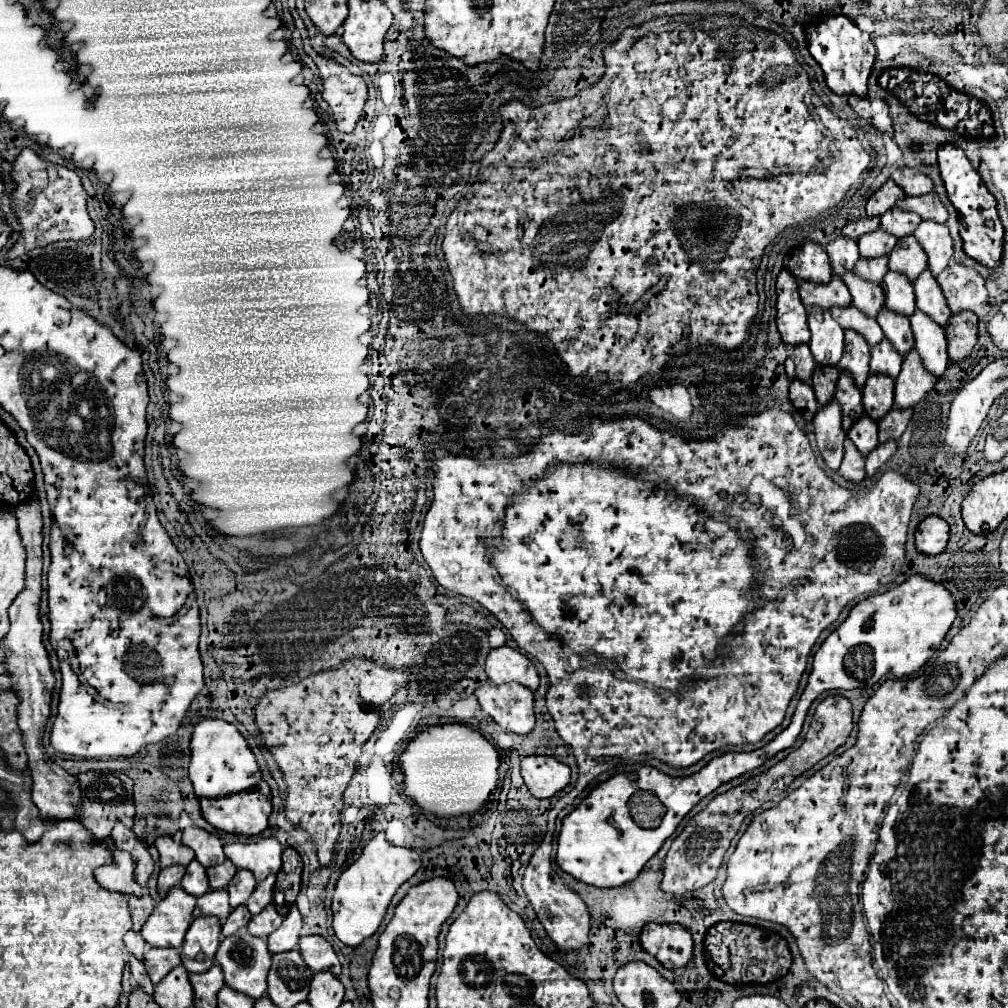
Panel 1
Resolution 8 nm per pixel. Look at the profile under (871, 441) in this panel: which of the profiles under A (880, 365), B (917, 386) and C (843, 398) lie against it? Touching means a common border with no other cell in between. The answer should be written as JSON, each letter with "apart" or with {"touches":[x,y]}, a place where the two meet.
{"A":"apart","B":"apart","C":{"touches":[855,421]}}

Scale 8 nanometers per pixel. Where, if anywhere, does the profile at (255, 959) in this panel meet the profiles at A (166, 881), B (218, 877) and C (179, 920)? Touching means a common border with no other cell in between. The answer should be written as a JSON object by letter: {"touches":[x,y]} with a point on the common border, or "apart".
{"A":"apart","B":"apart","C":"apart"}

